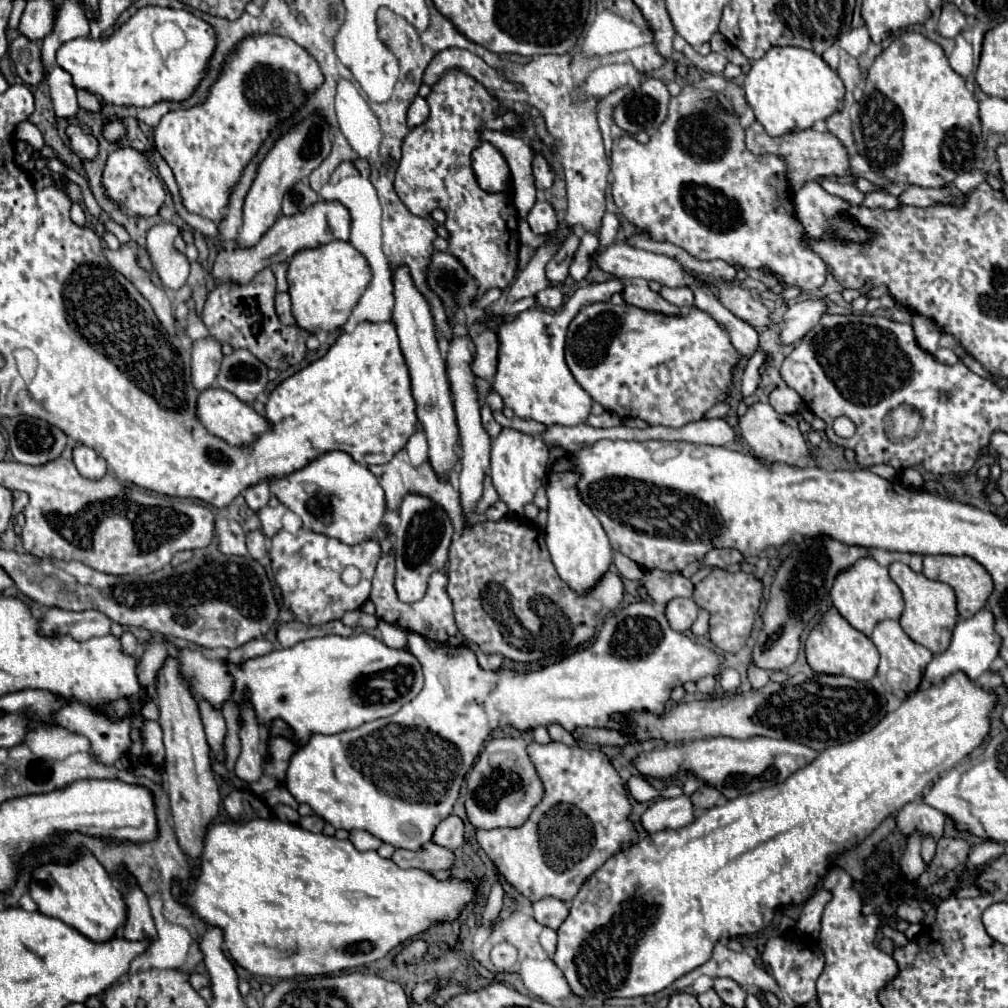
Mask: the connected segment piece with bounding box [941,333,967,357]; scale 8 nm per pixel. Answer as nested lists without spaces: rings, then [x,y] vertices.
[[[943,333],[941,335],[941,347],[947,347],[947,349],[953,349],[955,353],[957,353],[957,357],[963,357],[963,355],[967,355],[967,351],[961,347],[961,343],[953,337],[953,335],[947,335],[947,333]]]

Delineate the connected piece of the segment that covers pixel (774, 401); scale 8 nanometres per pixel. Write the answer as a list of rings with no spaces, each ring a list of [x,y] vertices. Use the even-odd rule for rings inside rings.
[[[787,385],[775,387],[775,389],[771,391],[771,395],[769,395],[769,403],[771,403],[771,407],[773,407],[777,413],[791,413],[791,415],[795,415],[795,413],[801,413],[801,411],[805,409],[805,403],[803,403],[803,399],[799,397],[799,393],[793,391],[793,389],[787,387]]]

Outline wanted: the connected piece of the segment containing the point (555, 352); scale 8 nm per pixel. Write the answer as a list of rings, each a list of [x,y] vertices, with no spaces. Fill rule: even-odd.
[[[619,277],[607,279],[603,283],[589,283],[577,289],[565,307],[553,315],[539,309],[529,309],[513,323],[503,323],[499,327],[497,335],[501,345],[493,389],[503,397],[505,407],[509,407],[521,419],[533,419],[543,425],[579,425],[587,421],[593,401],[587,391],[581,389],[575,377],[571,377],[571,371],[563,361],[569,323],[583,305],[609,301],[611,295],[621,293],[627,283],[627,279]]]

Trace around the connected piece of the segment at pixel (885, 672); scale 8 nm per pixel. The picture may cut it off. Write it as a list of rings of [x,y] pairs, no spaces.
[[[885,619],[885,621],[877,623],[877,627],[871,633],[871,641],[875,643],[875,647],[881,653],[877,677],[891,689],[891,693],[895,693],[899,697],[905,697],[905,695],[917,691],[919,681],[923,677],[923,669],[927,667],[927,661],[931,661],[933,653],[927,647],[911,641],[905,635],[905,631],[901,629],[901,625],[897,621],[893,621],[893,619]]]

